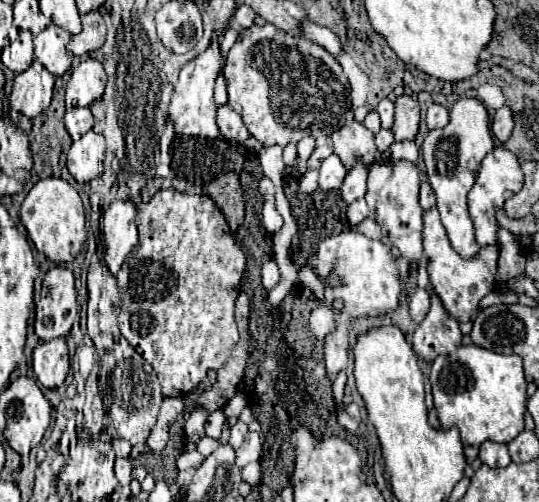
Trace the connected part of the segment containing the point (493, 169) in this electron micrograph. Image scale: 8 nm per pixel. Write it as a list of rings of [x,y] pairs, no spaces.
[[[495,147],[481,163],[481,169],[477,173],[477,181],[473,185],[473,189],[469,191],[469,213],[475,225],[475,241],[479,243],[479,247],[487,247],[487,245],[497,245],[497,233],[499,233],[499,223],[495,213],[499,209],[503,209],[505,201],[511,199],[515,193],[519,193],[519,189],[523,189],[523,171],[521,165],[517,161],[517,157],[507,151],[505,147]]]

